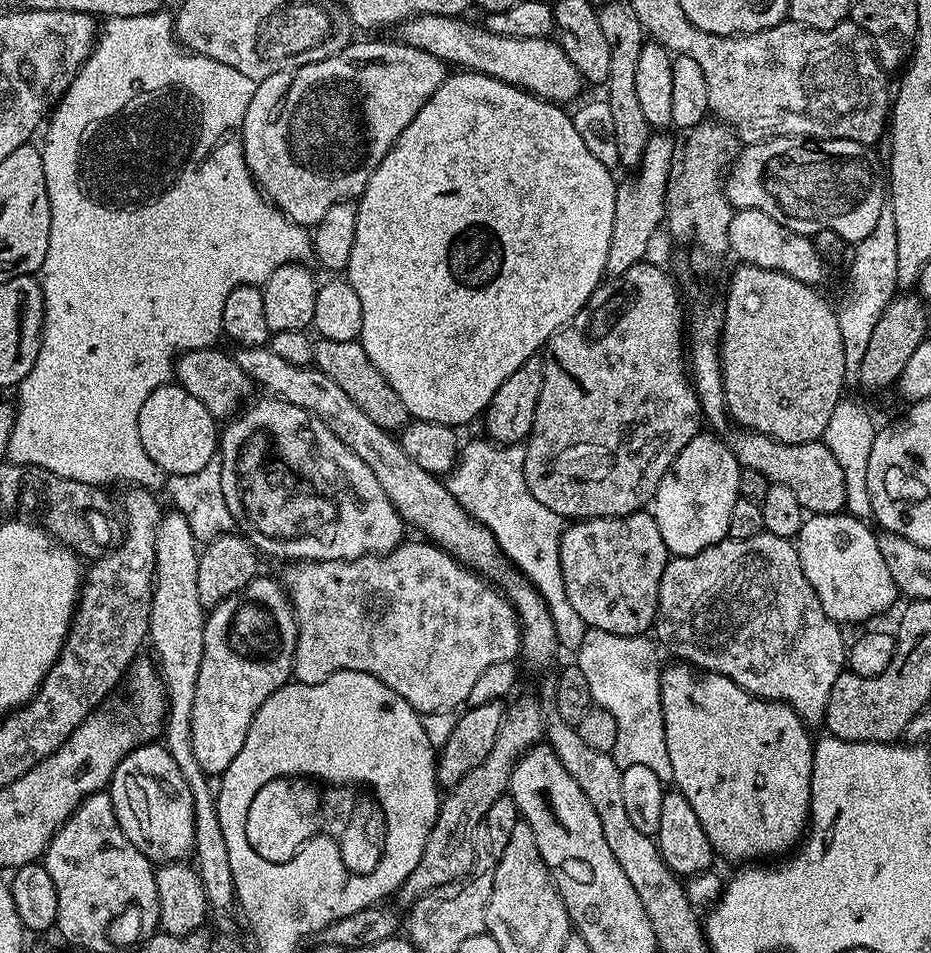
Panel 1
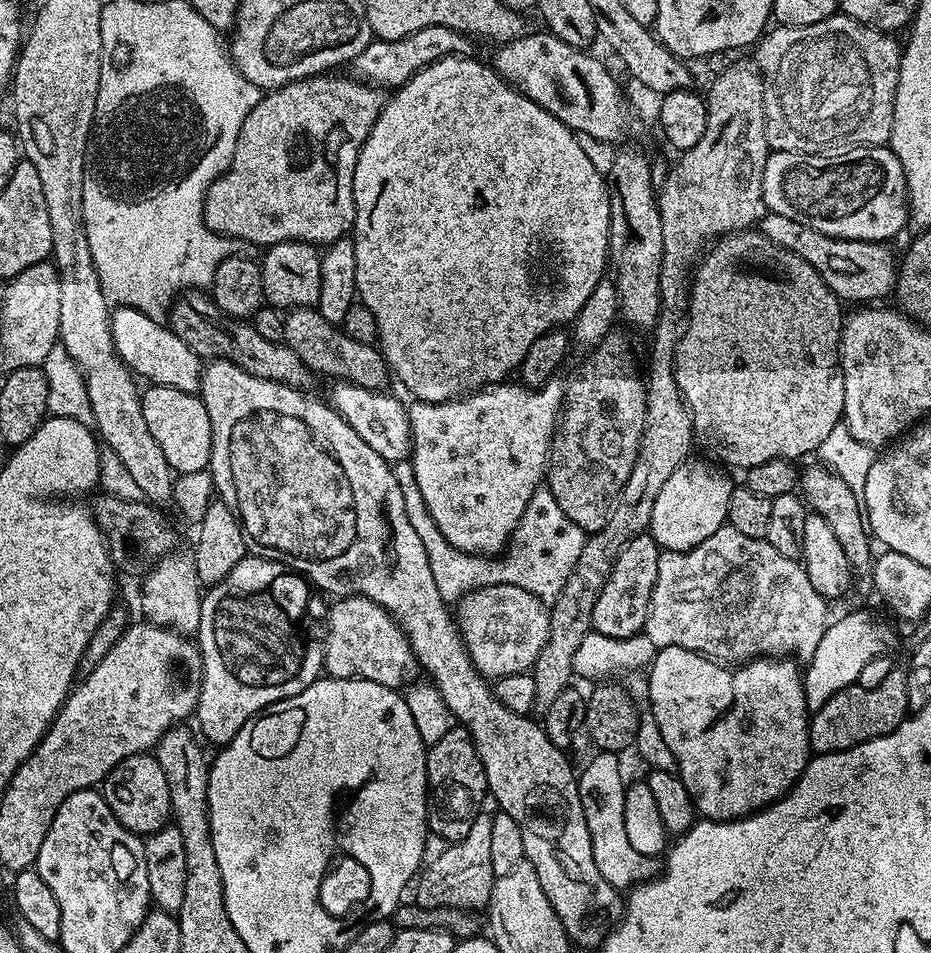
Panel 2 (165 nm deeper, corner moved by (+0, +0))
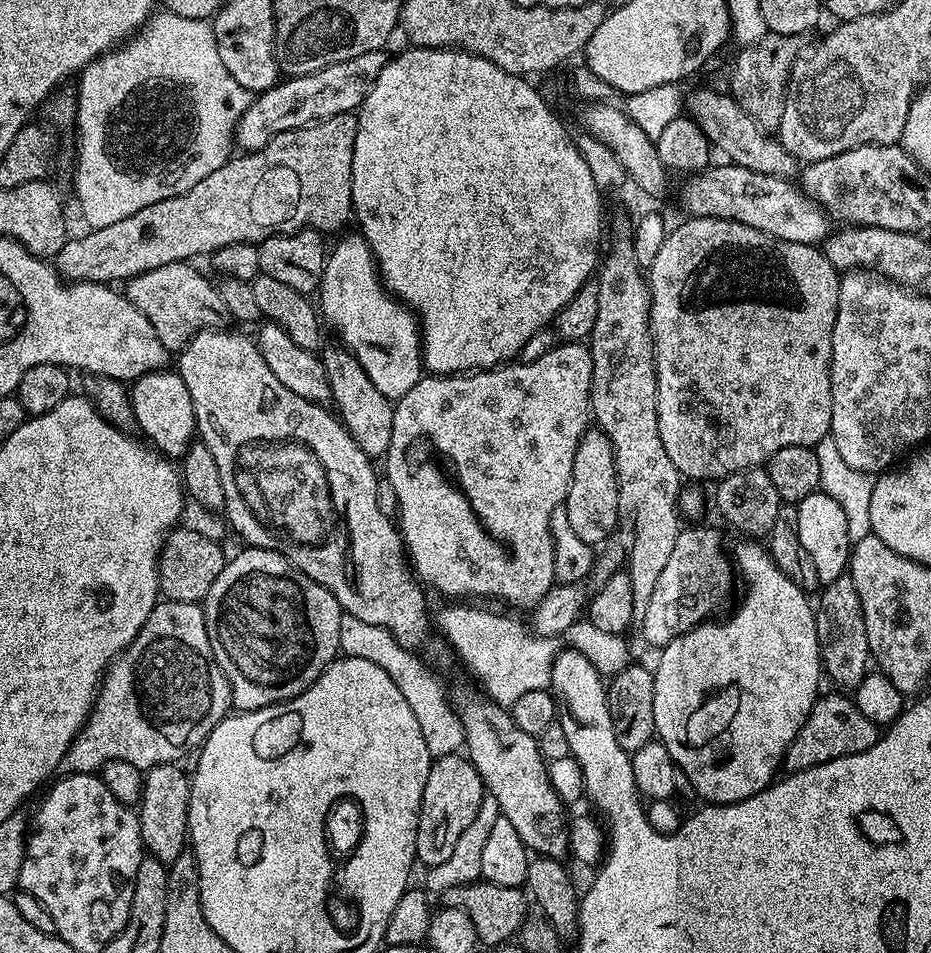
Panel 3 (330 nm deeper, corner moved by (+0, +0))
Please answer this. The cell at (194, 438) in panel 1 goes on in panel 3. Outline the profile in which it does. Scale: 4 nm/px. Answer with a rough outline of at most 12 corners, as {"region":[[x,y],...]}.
{"region":[[179,371],[131,381],[135,427],[161,456],[198,436]]}

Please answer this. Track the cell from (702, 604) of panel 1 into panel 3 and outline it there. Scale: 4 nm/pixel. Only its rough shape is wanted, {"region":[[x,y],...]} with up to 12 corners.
{"region":[[685,527],[642,621],[656,650],[732,592],[712,528]]}

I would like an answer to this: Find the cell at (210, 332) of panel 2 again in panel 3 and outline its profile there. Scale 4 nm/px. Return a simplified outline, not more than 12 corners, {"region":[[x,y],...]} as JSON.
{"region":[[175,260],[133,276],[129,302],[172,354],[229,319],[219,287]]}

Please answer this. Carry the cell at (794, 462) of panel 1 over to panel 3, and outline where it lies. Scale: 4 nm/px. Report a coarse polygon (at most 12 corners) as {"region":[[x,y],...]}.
{"region":[[847,574],[815,609],[822,672],[852,690],[870,671],[862,602]]}

